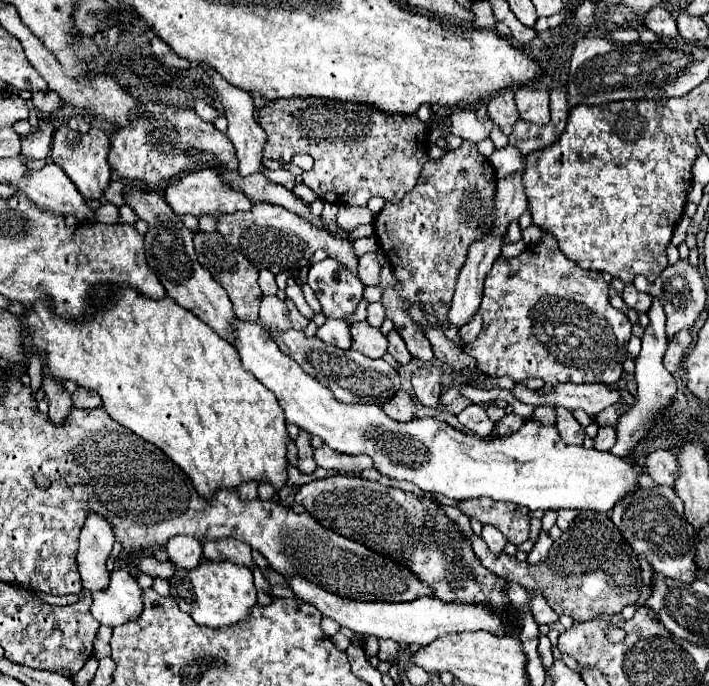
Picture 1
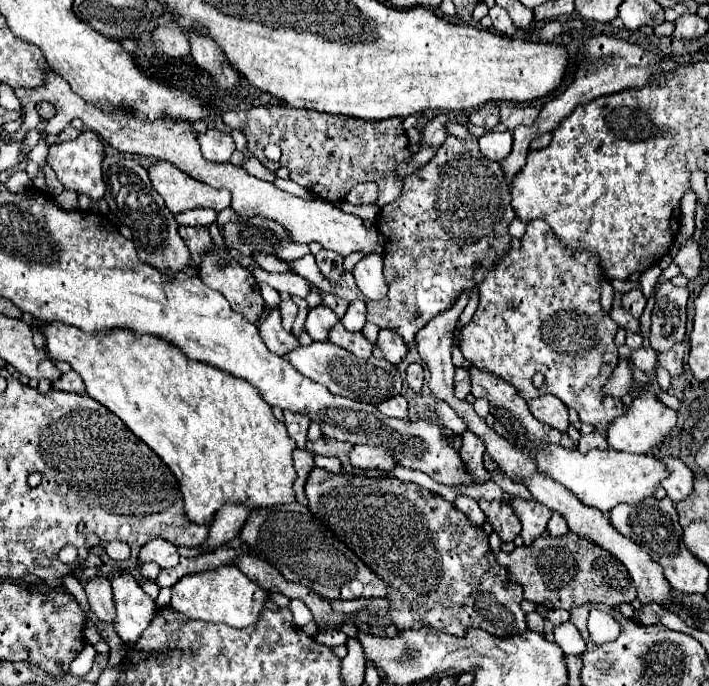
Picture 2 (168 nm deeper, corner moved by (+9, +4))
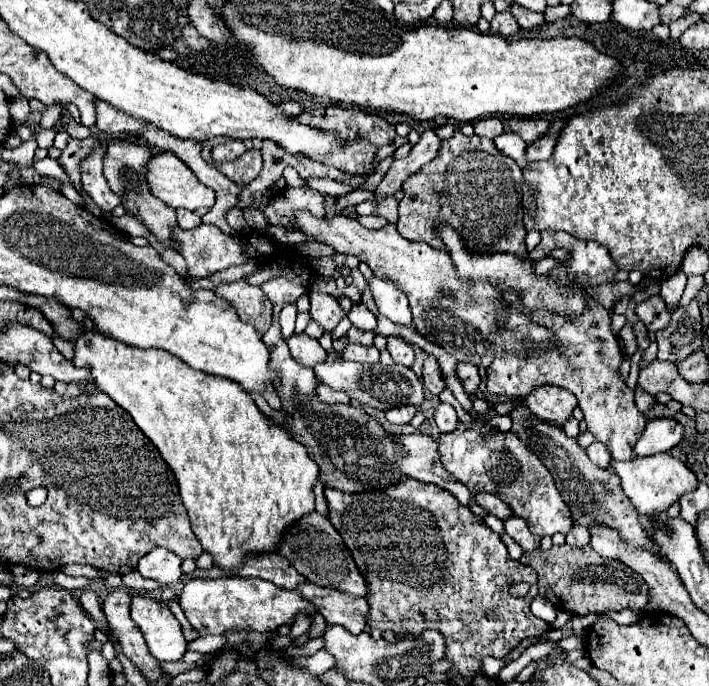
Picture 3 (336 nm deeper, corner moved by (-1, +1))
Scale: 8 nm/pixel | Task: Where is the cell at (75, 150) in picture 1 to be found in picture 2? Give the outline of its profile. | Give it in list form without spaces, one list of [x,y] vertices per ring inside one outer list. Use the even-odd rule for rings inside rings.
[[[83,131],[77,139],[73,141],[61,141],[55,145],[49,145],[49,157],[47,157],[49,167],[55,171],[57,179],[65,185],[65,189],[71,189],[75,193],[85,193],[91,199],[99,199],[105,193],[105,183],[103,183],[103,143],[93,131]],[[99,145],[101,145],[101,159],[99,159]]]

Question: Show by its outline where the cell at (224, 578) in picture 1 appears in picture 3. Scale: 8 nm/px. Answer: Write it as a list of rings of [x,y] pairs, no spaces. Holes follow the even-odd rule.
[[[191,578],[179,596],[179,606],[183,608],[191,626],[201,634],[225,634],[231,630],[255,630],[255,632],[275,632],[279,626],[291,626],[297,614],[307,614],[309,618],[317,608],[305,600],[295,590],[283,590],[271,582],[259,578]]]

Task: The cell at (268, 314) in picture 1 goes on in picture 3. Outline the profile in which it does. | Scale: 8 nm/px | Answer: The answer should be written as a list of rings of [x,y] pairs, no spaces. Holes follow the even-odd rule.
[[[293,334],[287,340],[287,346],[295,362],[299,362],[301,366],[315,368],[315,364],[327,360],[327,352],[321,348],[321,344],[315,338],[309,338],[307,334]]]

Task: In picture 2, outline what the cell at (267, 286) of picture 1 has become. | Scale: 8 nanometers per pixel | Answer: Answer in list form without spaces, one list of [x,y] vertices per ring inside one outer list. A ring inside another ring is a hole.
[[[259,283],[259,289],[261,289],[261,295],[263,295],[263,299],[265,299],[265,303],[269,307],[277,307],[279,305],[281,297],[279,297],[279,293],[275,289],[271,289],[267,283]]]

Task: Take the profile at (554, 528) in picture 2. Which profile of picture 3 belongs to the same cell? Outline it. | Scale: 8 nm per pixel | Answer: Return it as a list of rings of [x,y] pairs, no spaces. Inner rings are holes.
[[[575,524],[575,526],[571,528],[571,532],[567,534],[567,544],[571,544],[573,548],[585,548],[585,546],[589,544],[589,540],[591,540],[589,528],[579,526],[579,524]]]

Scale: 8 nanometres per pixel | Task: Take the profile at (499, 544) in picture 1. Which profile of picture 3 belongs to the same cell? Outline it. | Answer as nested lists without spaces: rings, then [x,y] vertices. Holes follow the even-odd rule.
[[[419,432],[401,436],[401,444],[407,448],[407,456],[399,460],[399,468],[405,476],[421,480],[421,482],[431,482],[441,486],[443,490],[451,492],[463,506],[469,504],[471,492],[467,490],[465,484],[457,482],[441,464],[439,460],[439,450],[437,450],[437,440],[431,436],[423,436]]]

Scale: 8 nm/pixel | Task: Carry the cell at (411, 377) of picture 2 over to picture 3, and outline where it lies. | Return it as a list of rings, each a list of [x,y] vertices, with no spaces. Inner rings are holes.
[[[433,356],[423,362],[423,384],[431,390],[431,394],[441,394],[445,390],[445,378]]]

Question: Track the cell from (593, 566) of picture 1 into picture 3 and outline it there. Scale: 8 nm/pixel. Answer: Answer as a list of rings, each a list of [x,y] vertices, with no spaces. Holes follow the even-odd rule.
[[[569,544],[563,546],[553,546],[551,550],[531,550],[525,552],[521,556],[521,562],[531,566],[537,574],[539,574],[539,596],[543,596],[545,600],[549,600],[555,608],[559,610],[569,610],[577,616],[585,616],[589,612],[607,612],[607,610],[633,610],[633,612],[645,612],[647,604],[649,604],[649,586],[645,584],[645,580],[633,572],[629,566],[625,566],[619,560],[609,560],[609,558],[601,558],[599,554],[595,554],[589,548],[571,548]]]

